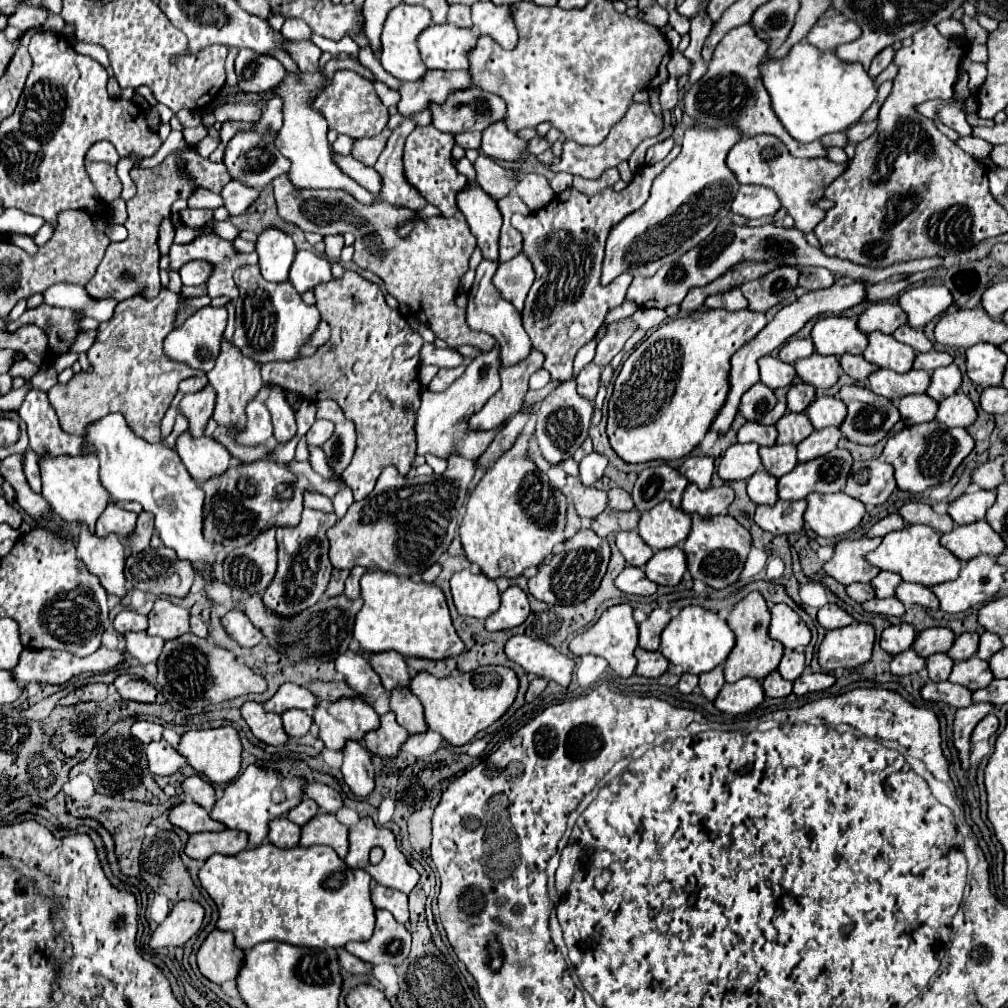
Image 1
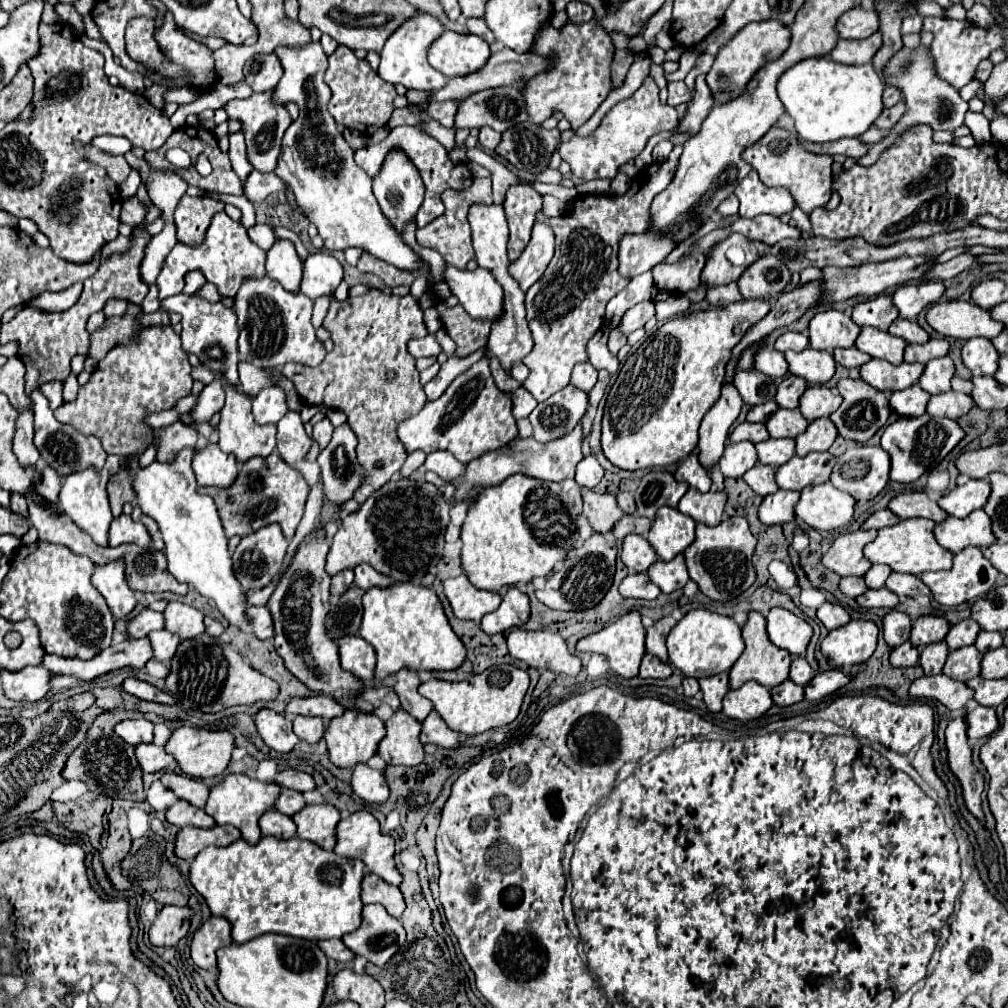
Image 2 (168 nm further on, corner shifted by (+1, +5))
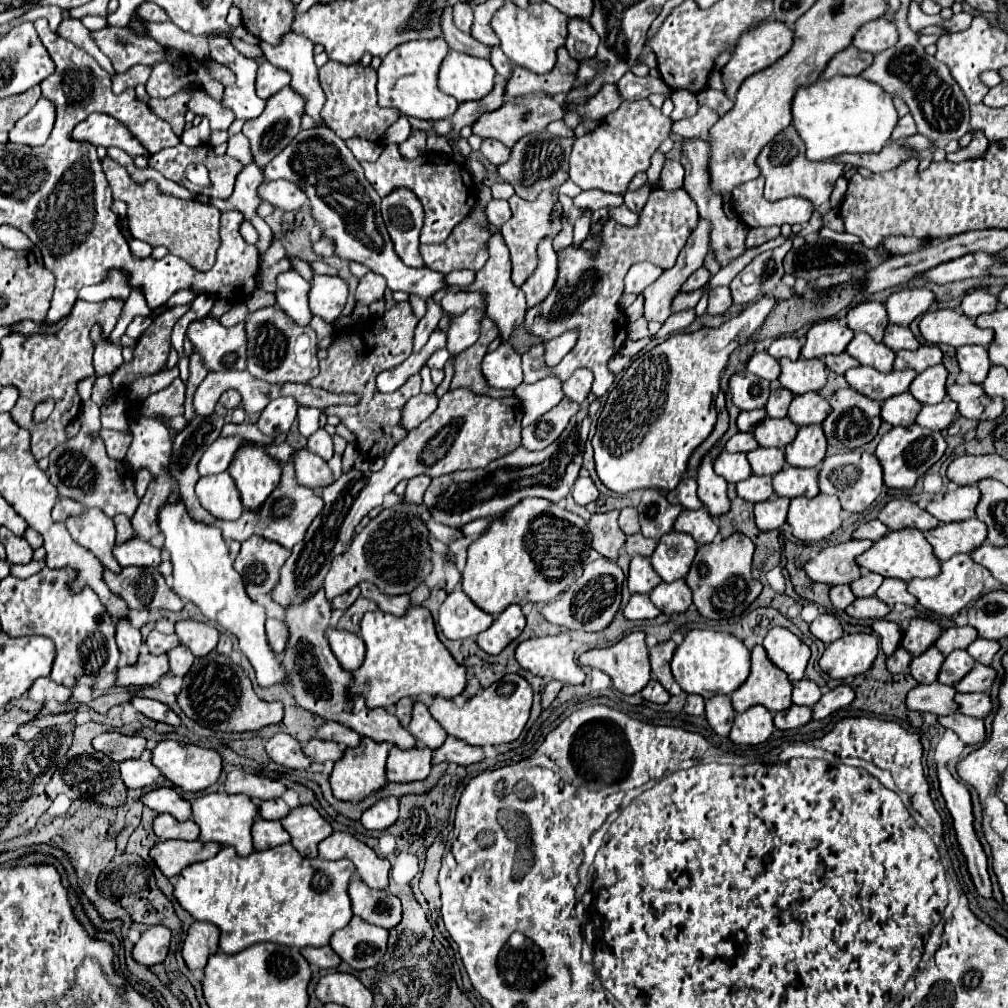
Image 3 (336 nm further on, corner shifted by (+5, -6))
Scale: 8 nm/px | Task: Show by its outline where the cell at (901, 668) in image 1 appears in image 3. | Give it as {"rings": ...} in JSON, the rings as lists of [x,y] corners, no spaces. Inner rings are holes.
{"rings":[[[901,646],[893,652],[893,656],[887,658],[887,668],[889,668],[891,674],[905,672],[909,668],[909,664],[911,664],[911,654],[905,648],[901,648]]]}

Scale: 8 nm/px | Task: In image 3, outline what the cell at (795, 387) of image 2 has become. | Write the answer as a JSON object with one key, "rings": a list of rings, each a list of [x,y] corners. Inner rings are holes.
{"rings":[[[787,388],[773,390],[771,396],[769,396],[769,400],[767,400],[767,406],[765,406],[767,416],[769,418],[785,418],[791,400],[793,400],[793,394]]]}

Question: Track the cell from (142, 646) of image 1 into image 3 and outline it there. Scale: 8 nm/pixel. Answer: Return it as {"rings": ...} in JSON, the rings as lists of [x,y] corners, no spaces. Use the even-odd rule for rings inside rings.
{"rings":[[[177,646],[171,652],[167,652],[169,662],[171,662],[171,674],[175,676],[185,676],[191,670],[191,664],[195,664],[195,656],[187,646]]]}

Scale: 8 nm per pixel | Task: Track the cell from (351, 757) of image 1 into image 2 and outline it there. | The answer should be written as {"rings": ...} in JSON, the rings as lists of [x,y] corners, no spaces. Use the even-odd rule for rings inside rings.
{"rings":[[[355,765],[351,775],[351,789],[367,803],[383,803],[389,797],[389,787],[381,771],[369,769],[367,765]]]}

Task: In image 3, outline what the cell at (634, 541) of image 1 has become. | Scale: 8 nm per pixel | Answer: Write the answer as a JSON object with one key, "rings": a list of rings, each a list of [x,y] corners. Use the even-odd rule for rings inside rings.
{"rings":[[[633,556],[631,566],[629,566],[629,576],[627,584],[633,594],[649,594],[651,588],[661,584],[661,576],[653,570],[649,558],[645,556]]]}

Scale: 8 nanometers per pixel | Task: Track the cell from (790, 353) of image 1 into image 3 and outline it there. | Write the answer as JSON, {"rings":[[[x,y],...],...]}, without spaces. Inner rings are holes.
{"rings":[[[779,336],[769,346],[769,354],[777,360],[781,360],[785,356],[791,358],[791,360],[797,360],[801,356],[801,344],[795,336]]]}

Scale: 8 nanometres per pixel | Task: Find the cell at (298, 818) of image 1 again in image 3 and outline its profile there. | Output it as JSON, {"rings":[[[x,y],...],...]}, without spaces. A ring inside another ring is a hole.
{"rings":[[[281,798],[265,800],[259,804],[259,816],[263,820],[281,820],[283,816],[287,816],[287,812],[289,812],[289,806]]]}

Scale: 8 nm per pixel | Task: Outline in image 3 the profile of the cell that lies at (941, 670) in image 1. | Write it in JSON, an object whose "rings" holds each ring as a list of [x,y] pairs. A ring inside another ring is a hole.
{"rings":[[[933,646],[927,652],[923,652],[911,660],[909,672],[919,684],[931,684],[937,680],[937,674],[939,674],[943,660],[945,660],[945,656]]]}

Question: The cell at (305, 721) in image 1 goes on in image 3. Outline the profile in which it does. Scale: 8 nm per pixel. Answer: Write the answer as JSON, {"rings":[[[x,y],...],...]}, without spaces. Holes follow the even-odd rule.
{"rings":[[[313,738],[303,752],[313,760],[313,762],[337,762],[343,758],[343,752],[347,748],[343,748],[343,744],[335,744],[335,742],[325,742],[319,738]]]}

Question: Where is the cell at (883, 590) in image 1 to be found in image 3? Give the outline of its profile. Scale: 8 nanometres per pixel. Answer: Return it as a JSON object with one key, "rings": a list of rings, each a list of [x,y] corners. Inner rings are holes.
{"rings":[[[863,570],[861,578],[851,582],[849,586],[851,586],[851,590],[853,590],[853,594],[857,598],[865,598],[865,596],[873,596],[877,592],[877,588],[881,586],[881,582],[883,582],[883,576],[875,574],[875,572],[865,572]]]}

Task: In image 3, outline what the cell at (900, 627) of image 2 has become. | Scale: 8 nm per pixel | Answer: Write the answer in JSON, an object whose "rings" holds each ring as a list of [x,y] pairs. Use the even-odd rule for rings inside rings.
{"rings":[[[875,620],[871,628],[881,638],[883,652],[887,656],[891,656],[901,644],[901,626],[895,622],[889,622],[889,620]]]}

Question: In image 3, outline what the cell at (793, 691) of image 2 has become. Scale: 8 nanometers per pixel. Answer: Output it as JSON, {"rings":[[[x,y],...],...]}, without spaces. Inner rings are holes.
{"rings":[[[793,706],[789,710],[777,712],[775,714],[775,726],[779,730],[793,730],[799,726],[805,726],[811,722],[811,708],[803,708],[803,706]]]}

